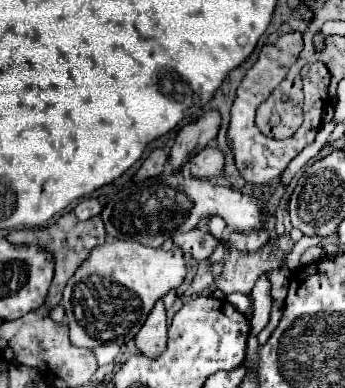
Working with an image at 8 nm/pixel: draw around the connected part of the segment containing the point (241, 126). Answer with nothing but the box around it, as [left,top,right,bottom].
[228,32,326,184]

